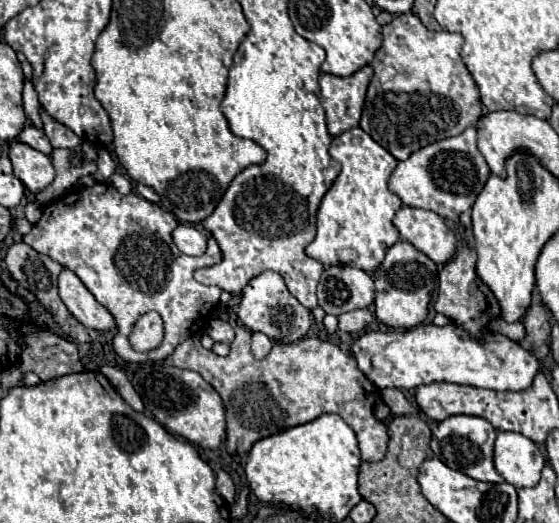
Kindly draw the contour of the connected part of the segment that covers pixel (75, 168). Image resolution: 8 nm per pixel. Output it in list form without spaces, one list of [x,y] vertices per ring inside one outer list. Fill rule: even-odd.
[[[83,142],[81,148],[73,148],[73,150],[59,148],[59,150],[53,150],[51,160],[53,160],[57,176],[51,186],[39,192],[37,202],[41,206],[61,198],[79,182],[81,176],[93,174],[97,170],[97,148],[89,142]]]

